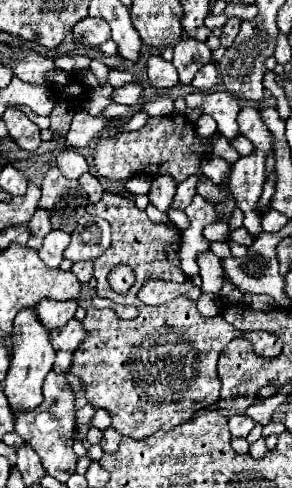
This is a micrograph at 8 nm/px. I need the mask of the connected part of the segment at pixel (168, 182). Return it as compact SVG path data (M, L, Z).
M162 175L162 177L152 179L148 199L156 209L166 211L170 207L170 203L172 203L174 193L176 193L176 183L172 183L172 179L168 179L168 175Z

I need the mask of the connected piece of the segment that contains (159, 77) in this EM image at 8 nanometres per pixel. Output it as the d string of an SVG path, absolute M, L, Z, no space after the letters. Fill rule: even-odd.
M150 57L148 59L148 79L156 87L174 87L178 85L178 73L170 61L164 61L162 57Z

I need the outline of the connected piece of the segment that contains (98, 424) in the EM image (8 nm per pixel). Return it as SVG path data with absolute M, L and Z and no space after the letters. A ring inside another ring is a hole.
M96 409L94 415L92 415L90 425L96 427L96 429L100 429L100 431L106 431L110 427L110 413L106 409Z

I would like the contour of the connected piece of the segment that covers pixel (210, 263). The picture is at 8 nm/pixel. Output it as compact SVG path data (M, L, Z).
M200 253L198 255L198 267L200 267L200 279L202 279L202 291L218 295L224 283L224 277L220 273L220 259L214 253Z

